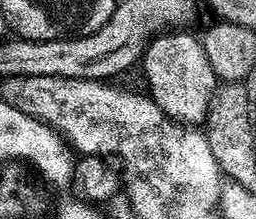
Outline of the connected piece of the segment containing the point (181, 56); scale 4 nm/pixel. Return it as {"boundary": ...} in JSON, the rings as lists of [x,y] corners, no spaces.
{"boundary":[[[179,31],[176,33],[166,33],[161,37],[155,37],[150,42],[145,53],[142,55],[140,70],[146,76],[145,88],[149,96],[153,97],[163,111],[174,121],[181,121],[183,125],[198,127],[205,122],[210,111],[210,98],[216,89],[216,78],[210,60],[204,55],[204,47],[197,36],[193,37],[193,32]]]}

